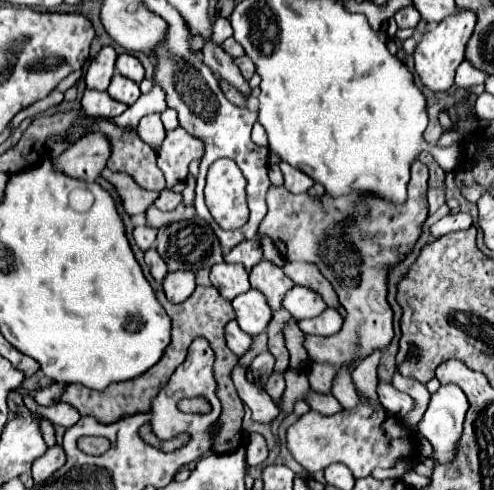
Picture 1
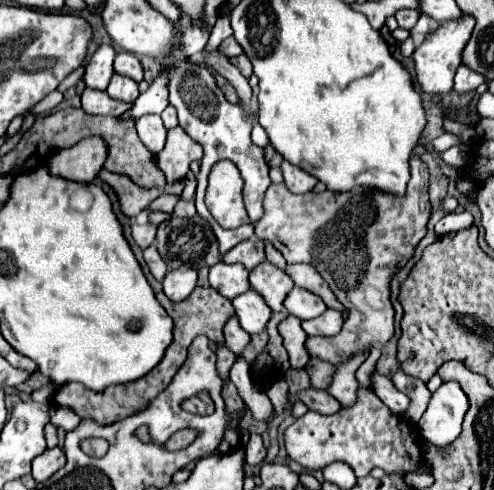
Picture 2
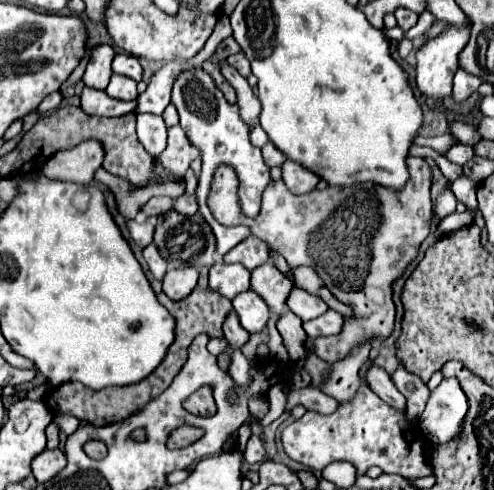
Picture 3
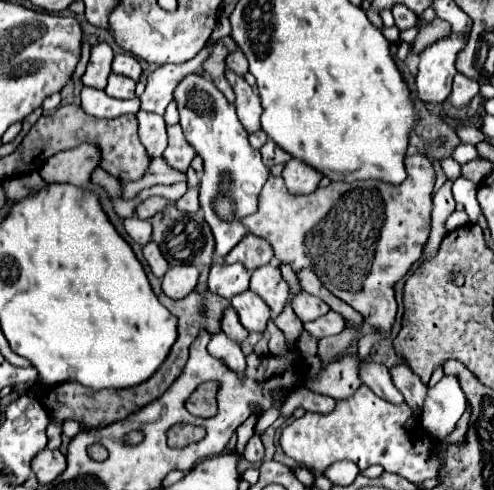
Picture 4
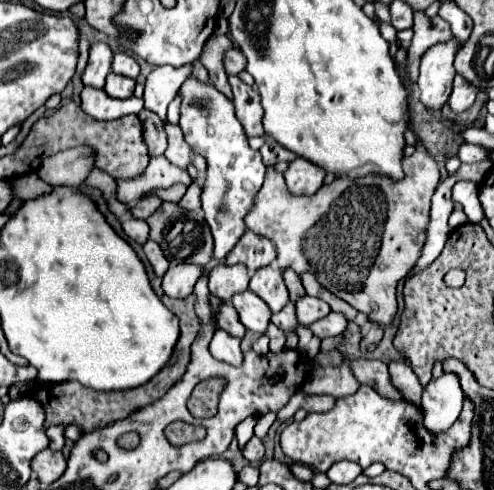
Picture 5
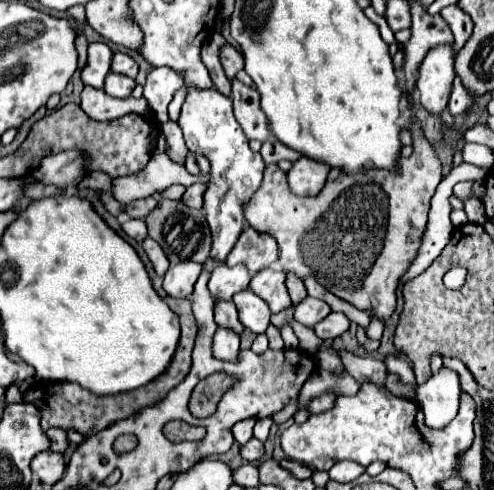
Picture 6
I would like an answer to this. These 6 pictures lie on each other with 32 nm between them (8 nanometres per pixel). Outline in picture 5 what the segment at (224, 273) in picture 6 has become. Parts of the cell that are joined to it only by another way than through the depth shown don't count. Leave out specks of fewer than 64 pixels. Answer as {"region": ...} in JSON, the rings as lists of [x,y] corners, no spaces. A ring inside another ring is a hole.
{"region":[[[220,262],[210,270],[210,276],[208,276],[210,294],[214,294],[226,302],[234,294],[248,290],[248,282],[250,282],[250,274],[242,264],[228,266],[228,264]]]}

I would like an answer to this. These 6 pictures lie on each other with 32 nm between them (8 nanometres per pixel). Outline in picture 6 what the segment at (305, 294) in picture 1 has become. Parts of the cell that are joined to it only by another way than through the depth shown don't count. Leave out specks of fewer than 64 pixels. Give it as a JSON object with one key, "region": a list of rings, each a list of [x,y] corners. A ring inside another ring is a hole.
{"region":[[[306,296],[302,302],[296,304],[294,308],[294,318],[296,322],[304,324],[304,326],[314,326],[316,322],[320,322],[322,318],[326,318],[330,314],[330,306],[324,300],[318,298],[310,298]]]}

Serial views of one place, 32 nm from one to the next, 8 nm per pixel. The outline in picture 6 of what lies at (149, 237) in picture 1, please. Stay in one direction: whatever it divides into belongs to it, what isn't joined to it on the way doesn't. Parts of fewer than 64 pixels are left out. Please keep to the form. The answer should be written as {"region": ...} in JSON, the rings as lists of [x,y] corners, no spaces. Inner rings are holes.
{"region":[[[128,218],[122,222],[122,230],[134,238],[136,242],[144,242],[146,236],[148,236],[148,228],[146,228],[146,222],[144,220],[134,220],[134,218]]]}

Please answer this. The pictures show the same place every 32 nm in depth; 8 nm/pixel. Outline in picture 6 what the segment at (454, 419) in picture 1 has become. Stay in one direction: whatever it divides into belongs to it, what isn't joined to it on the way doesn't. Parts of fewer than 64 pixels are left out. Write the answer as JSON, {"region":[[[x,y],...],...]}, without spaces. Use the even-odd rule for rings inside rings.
{"region":[[[442,368],[426,384],[418,386],[418,402],[428,428],[446,428],[460,408],[460,382],[456,372]]]}

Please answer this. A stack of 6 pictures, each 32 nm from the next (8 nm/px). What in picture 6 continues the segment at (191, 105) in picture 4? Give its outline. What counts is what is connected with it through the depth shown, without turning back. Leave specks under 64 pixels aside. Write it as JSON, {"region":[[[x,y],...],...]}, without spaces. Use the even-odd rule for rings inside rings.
{"region":[[[188,88],[178,126],[184,132],[188,148],[210,160],[210,178],[204,192],[204,212],[212,230],[212,252],[210,258],[224,262],[228,252],[244,230],[244,206],[252,194],[260,188],[264,176],[264,162],[258,152],[252,152],[248,138],[244,136],[238,120],[232,112],[232,100],[220,94],[216,88]]]}

